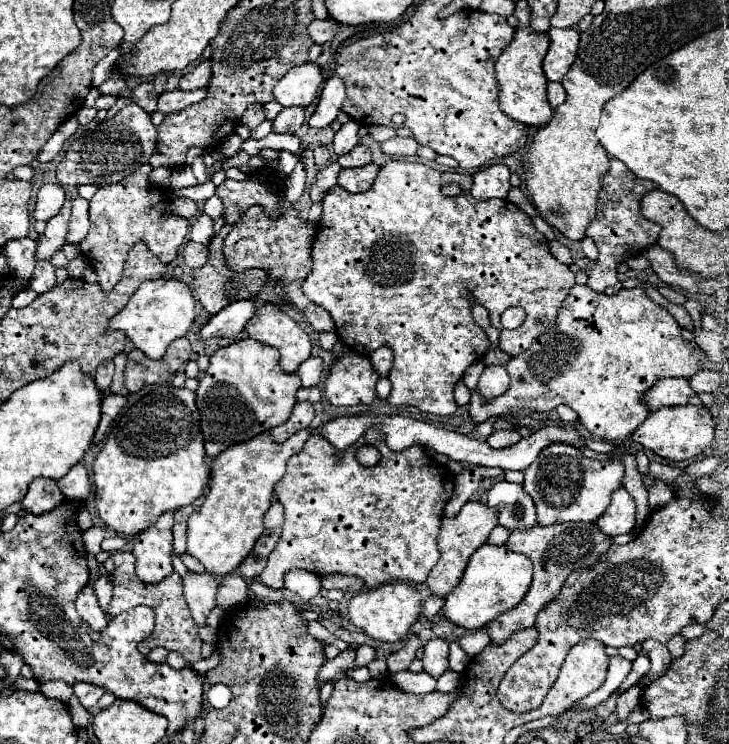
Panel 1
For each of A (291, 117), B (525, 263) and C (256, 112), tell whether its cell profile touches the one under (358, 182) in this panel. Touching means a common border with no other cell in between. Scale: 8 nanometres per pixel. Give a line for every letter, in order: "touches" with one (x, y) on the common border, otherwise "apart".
A: apart
B: touches (359, 192)
C: apart

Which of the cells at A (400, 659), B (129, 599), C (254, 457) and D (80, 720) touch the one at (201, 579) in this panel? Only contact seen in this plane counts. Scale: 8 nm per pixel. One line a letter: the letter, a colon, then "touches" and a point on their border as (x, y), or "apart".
A: apart
B: touches (186, 603)
C: touches (213, 574)
D: apart

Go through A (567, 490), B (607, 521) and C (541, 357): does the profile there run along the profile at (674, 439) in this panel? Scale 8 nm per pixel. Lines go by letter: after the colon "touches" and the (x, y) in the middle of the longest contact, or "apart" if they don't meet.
A: apart
B: apart
C: touches (639, 424)

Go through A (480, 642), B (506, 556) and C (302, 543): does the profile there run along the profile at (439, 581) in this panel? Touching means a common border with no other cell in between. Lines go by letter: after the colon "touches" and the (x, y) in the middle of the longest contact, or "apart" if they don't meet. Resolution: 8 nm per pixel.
A: apart
B: touches (465, 568)
C: touches (438, 548)

